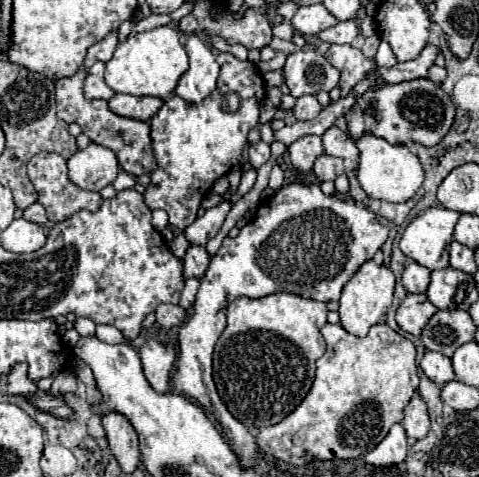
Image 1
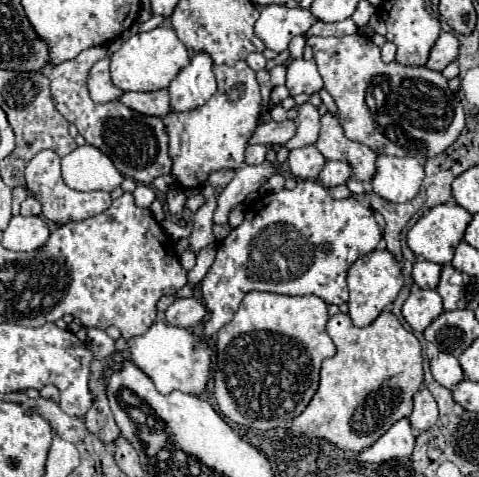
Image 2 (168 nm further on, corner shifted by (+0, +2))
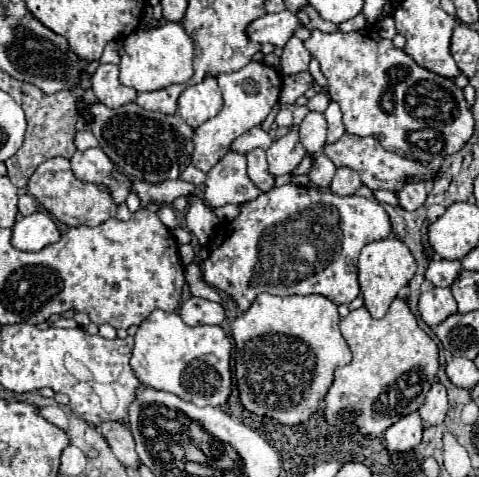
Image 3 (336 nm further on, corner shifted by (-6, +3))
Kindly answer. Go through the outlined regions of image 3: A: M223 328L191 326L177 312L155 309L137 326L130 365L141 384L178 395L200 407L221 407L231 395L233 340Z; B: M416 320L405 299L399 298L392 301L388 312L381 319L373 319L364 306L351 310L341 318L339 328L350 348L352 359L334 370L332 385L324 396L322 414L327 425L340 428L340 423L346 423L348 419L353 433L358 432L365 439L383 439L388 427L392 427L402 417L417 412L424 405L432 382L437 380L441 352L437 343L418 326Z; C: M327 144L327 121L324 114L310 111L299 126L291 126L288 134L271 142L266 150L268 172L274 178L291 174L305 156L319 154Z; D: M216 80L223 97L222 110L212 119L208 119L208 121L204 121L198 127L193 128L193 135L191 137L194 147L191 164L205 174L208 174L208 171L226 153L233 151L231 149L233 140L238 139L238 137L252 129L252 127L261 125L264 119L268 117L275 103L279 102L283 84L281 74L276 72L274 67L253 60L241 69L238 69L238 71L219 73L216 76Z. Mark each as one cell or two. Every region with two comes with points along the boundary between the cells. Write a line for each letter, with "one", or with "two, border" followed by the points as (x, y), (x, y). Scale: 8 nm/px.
A: one
B: one
C: two, border (299, 126), (297, 128), (299, 143), (308, 154)
D: one

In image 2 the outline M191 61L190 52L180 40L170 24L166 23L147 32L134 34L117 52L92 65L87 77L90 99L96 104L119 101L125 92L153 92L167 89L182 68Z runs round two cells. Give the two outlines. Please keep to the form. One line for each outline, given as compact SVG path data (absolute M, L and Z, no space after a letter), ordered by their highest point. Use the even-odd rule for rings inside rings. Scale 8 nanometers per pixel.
M168 23L150 32L140 32L123 40L120 49L117 52L110 52L110 57L112 82L123 92L153 92L167 89L182 68L191 61L190 52Z
M111 57L103 58L92 65L87 77L90 99L96 104L119 101L125 92L114 86L110 73Z

